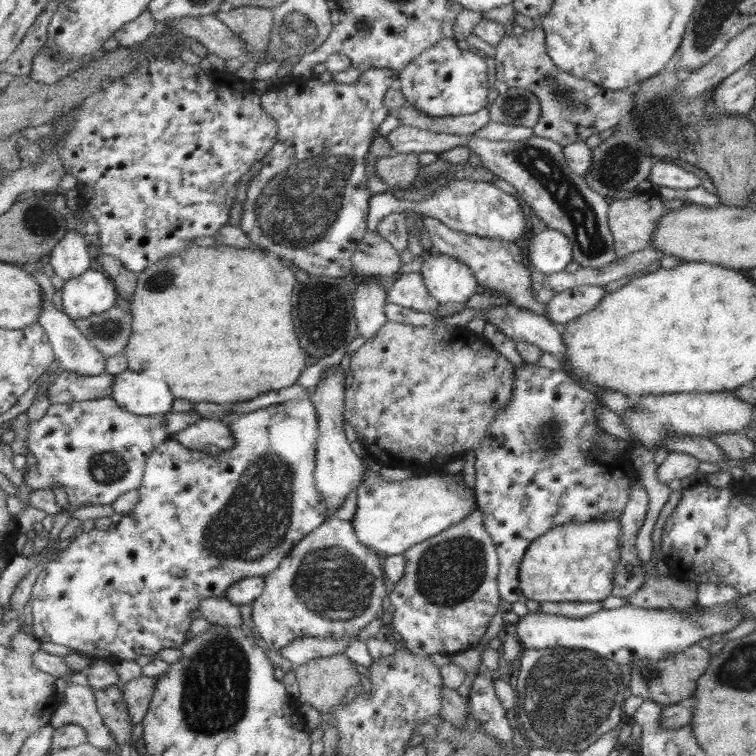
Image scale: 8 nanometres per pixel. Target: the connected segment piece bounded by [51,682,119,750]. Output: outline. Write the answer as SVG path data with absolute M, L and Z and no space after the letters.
M67 683L65 703L59 706L51 724L55 728L78 724L86 728L88 742L103 750L116 750L118 744L99 712L94 690L81 684Z

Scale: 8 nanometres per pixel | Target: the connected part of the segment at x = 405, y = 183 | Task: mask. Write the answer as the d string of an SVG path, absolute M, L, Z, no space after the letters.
M419 152L392 153L387 157L379 157L374 164L376 175L383 179L393 192L397 186L406 191L419 175Z

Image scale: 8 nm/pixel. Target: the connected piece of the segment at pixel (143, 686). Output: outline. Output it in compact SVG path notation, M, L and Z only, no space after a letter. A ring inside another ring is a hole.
M141 674L135 679L126 682L123 687L124 702L128 706L130 719L139 724L149 712L151 699L156 691L157 676Z

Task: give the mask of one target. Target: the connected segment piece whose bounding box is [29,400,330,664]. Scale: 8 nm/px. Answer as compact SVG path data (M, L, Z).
M289 400L289 402L283 402L283 404L275 404L269 406L267 408L261 408L255 412L251 412L248 414L243 414L237 416L235 420L232 420L230 428L232 428L232 432L235 433L235 439L237 439L237 444L235 444L235 448L231 448L231 450L222 450L217 456L207 456L207 454L203 454L201 451L190 450L185 446L181 445L179 441L175 441L173 438L167 439L165 443L161 444L151 455L148 456L146 462L146 471L144 474L144 479L142 482L142 486L138 488L138 492L140 493L139 501L136 503L135 508L130 513L130 515L115 518L112 522L112 525L106 531L100 531L93 528L88 532L73 532L69 535L65 548L52 560L49 562L49 565L46 566L42 571L38 574L36 583L34 584L34 590L32 591L32 597L29 602L30 607L32 608L32 634L40 639L42 642L53 642L55 644L62 644L63 646L72 648L74 652L77 654L82 654L87 656L88 658L96 658L96 659L105 659L111 658L111 655L114 655L117 660L120 662L127 663L129 661L134 661L135 658L139 658L139 656L155 656L157 657L157 653L163 648L179 648L179 645L184 644L184 636L187 634L187 630L189 626L191 626L191 622L193 622L193 618L191 618L191 614L198 610L199 607L202 606L202 600L210 599L213 597L225 597L226 592L229 591L229 588L233 587L238 580L243 580L249 577L264 577L268 575L269 572L274 571L277 567L280 566L282 560L286 558L287 555L290 555L290 552L293 551L295 546L298 546L299 543L302 542L303 539L306 538L307 535L311 534L315 529L322 527L327 520L329 520L329 512L328 512L328 504L323 498L322 493L319 492L318 485L316 484L316 456L318 455L318 442L320 438L320 424L319 421L319 412L315 409L315 405L313 405L312 400Z

